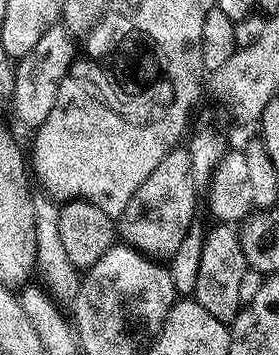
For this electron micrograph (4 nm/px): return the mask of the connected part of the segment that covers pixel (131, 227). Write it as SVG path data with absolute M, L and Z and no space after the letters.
M189 150L169 151L164 161L152 169L152 177L140 185L128 209L121 215L121 242L135 247L155 261L169 261L180 249L180 243L196 221L194 210L198 207L198 191L200 187L194 181L194 166Z

